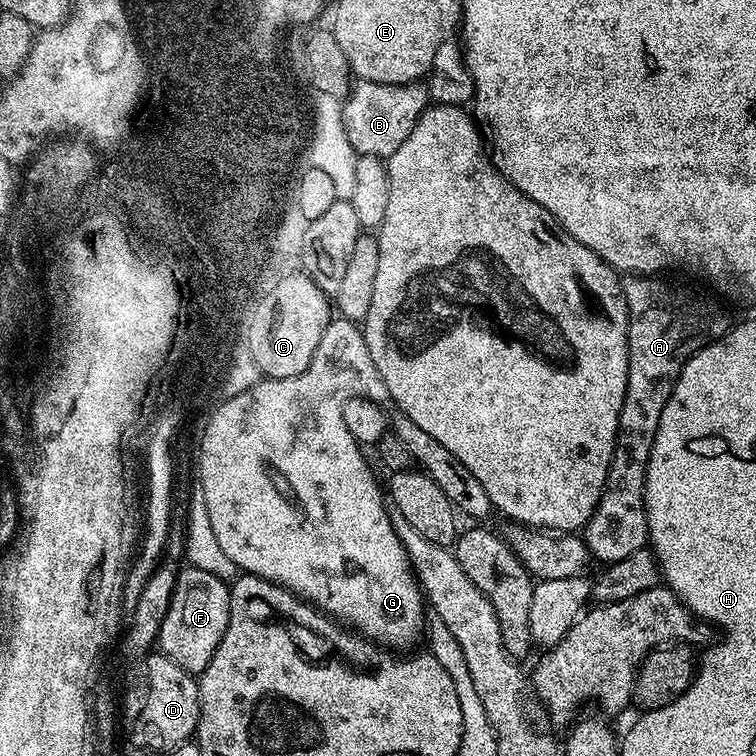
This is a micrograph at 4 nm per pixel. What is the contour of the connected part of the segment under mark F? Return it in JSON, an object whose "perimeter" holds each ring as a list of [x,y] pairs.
{"perimeter":[[[191,566],[181,567],[169,609],[162,622],[159,651],[178,666],[182,666],[182,670],[193,674],[204,672],[206,666],[210,666],[210,658],[214,658],[214,650],[218,650],[218,642],[222,642],[222,634],[226,634],[229,610],[230,588],[225,580],[214,574],[206,574],[206,570]]]}

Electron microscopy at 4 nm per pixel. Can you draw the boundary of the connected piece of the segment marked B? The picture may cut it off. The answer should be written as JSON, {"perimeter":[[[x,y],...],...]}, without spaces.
{"perimeter":[[[356,80],[347,96],[343,97],[340,120],[353,152],[360,156],[387,158],[402,146],[418,122],[421,112],[429,107],[430,97],[423,83],[378,84]]]}

